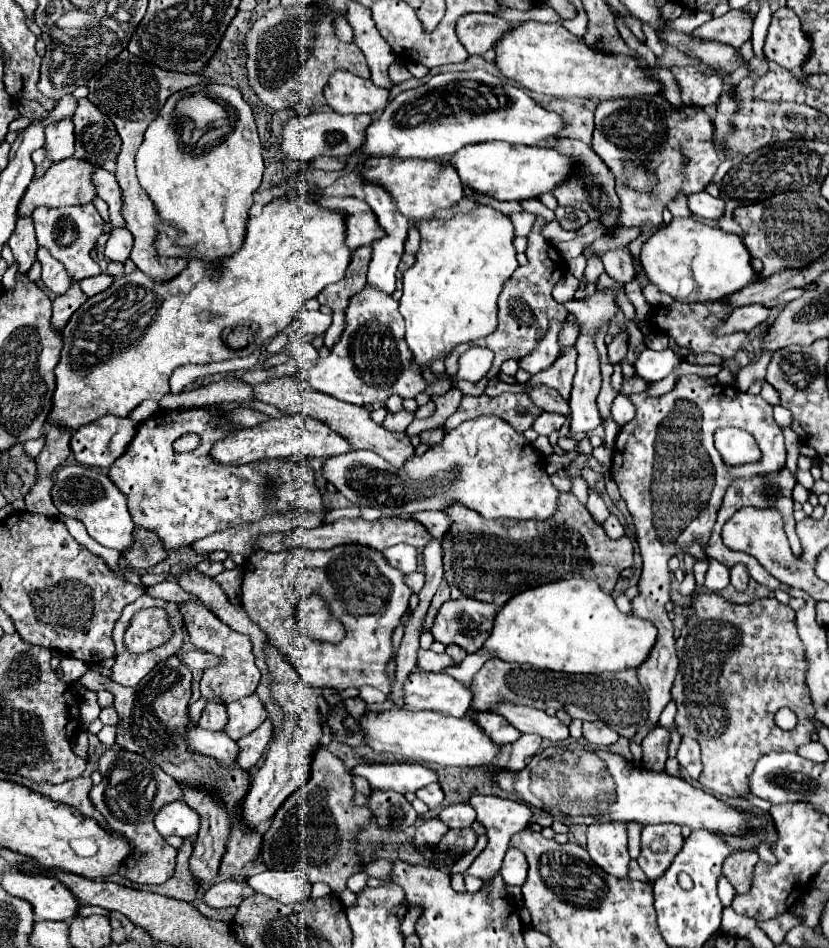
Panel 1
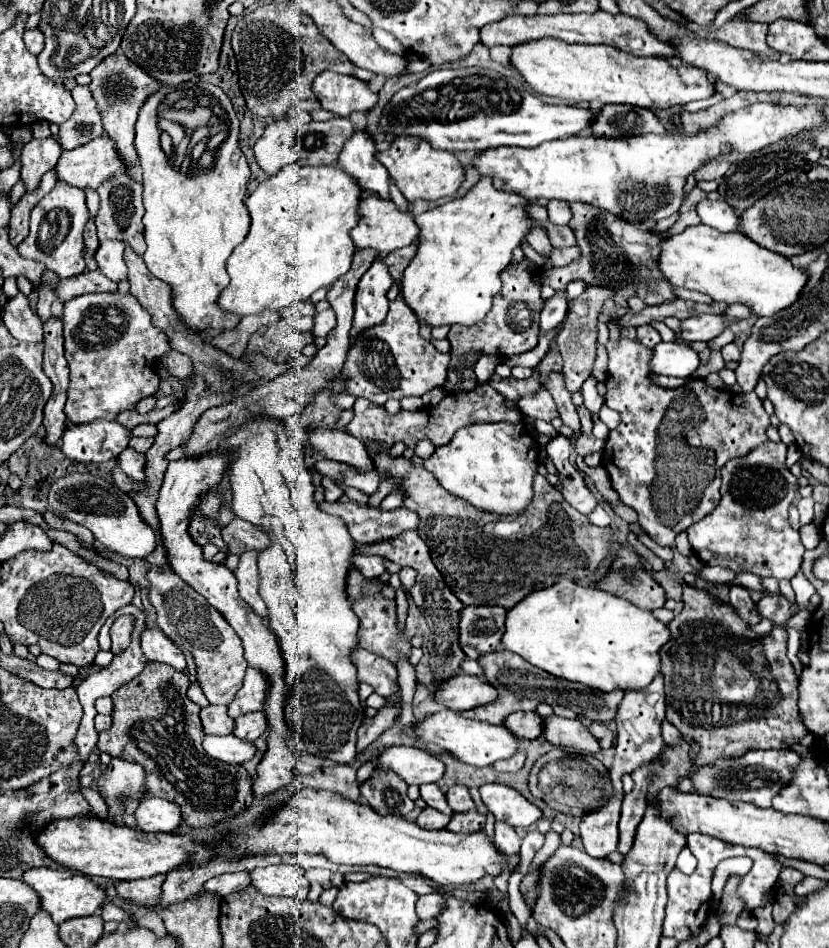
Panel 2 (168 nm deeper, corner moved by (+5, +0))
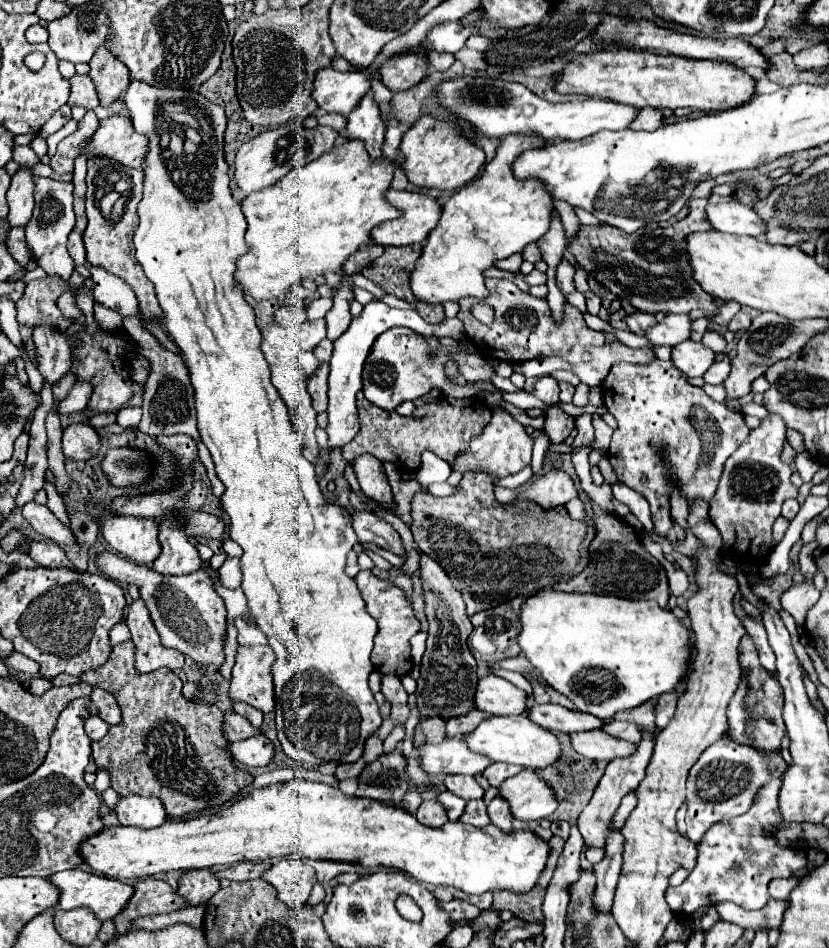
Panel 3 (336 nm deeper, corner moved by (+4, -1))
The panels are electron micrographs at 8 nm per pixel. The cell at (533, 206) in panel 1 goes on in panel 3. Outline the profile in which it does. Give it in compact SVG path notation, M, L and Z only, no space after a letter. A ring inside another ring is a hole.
M519 252L519 254L515 254L515 256L509 256L509 258L505 258L505 260L495 262L495 266L497 266L497 268L503 268L503 270L517 272L519 266L521 266L521 262L523 262L523 256L521 256L521 252Z

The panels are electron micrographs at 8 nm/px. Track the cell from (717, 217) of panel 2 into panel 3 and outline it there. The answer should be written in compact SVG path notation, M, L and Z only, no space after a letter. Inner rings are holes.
M733 200L721 204L707 204L707 220L719 232L747 236L761 236L765 232L765 222L749 206Z

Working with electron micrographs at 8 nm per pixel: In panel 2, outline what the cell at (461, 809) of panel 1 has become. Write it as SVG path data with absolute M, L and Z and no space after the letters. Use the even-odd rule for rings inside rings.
M452 785L446 793L448 797L448 803L450 807L456 811L456 813L462 813L462 811L468 811L474 807L474 801L472 801L472 795L468 791L466 785Z

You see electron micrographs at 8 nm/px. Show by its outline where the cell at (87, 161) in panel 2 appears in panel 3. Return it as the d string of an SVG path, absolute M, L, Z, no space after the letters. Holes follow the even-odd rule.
M125 116L103 120L85 146L85 158L107 158L129 168L141 168L147 152L147 136L135 132Z

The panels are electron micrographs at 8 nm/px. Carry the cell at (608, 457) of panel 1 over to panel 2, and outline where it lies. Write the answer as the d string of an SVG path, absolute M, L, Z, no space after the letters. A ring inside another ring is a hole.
M578 431L576 433L576 439L574 439L574 451L576 455L590 455L590 453L596 453L596 451L602 451L604 447L604 441L594 437L594 433L582 433Z

